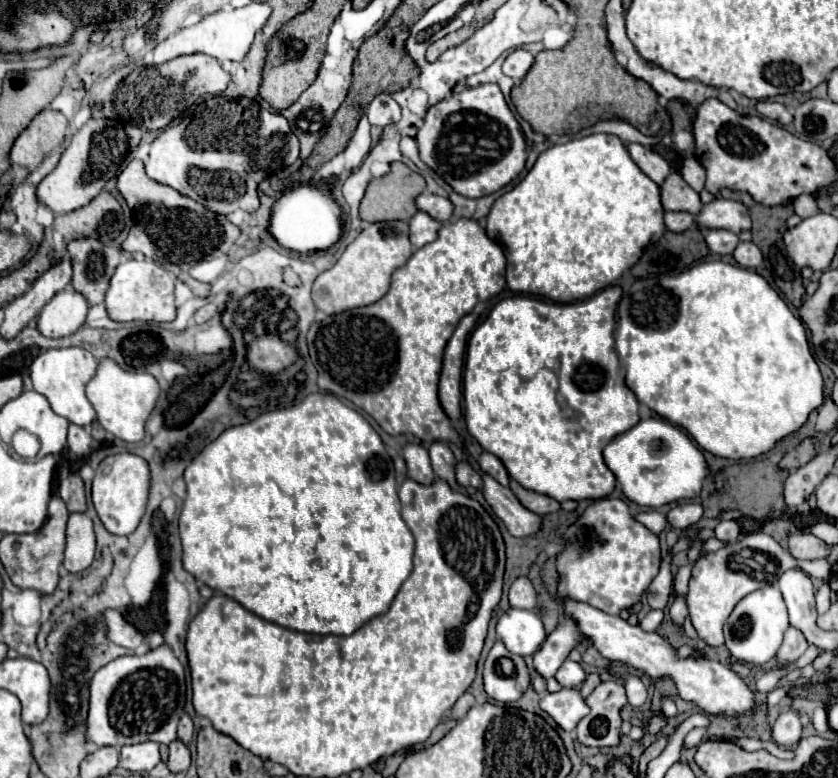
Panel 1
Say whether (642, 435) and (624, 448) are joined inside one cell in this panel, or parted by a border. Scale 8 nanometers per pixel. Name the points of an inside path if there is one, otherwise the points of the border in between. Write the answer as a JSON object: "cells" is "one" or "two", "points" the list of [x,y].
{"cells":"one","points":[[631,440]]}

